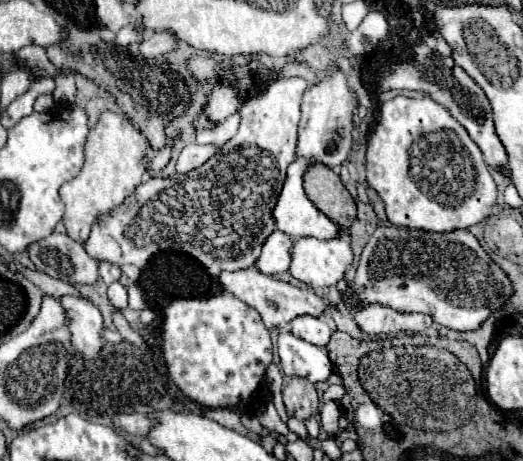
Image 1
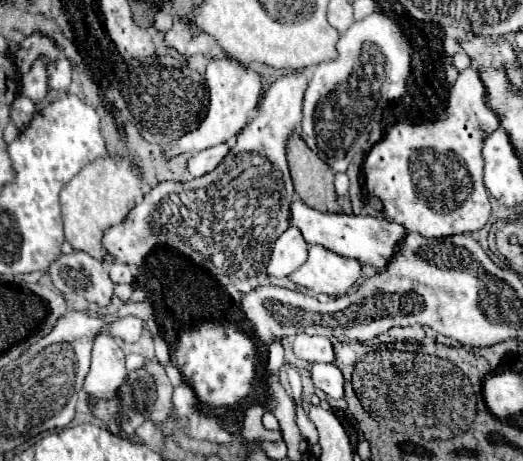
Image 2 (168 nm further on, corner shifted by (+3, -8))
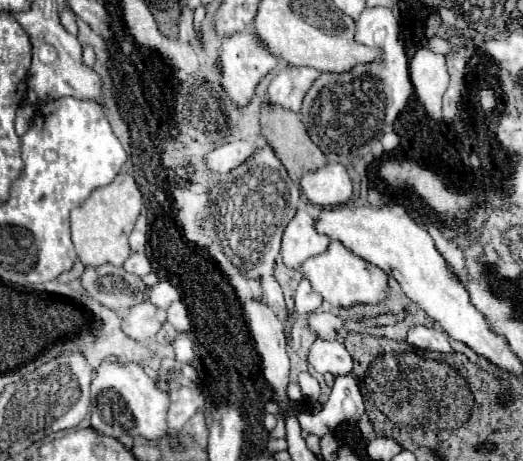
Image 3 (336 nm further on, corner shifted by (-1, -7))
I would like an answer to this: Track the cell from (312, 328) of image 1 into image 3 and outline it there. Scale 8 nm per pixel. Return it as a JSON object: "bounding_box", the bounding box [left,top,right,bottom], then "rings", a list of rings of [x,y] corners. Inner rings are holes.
{"bounding_box":[309,339,353,375],"rings":[[[315,339],[309,347],[309,365],[325,375],[347,375],[353,369],[353,359],[347,353],[345,345],[339,341],[325,341],[325,339]]]}

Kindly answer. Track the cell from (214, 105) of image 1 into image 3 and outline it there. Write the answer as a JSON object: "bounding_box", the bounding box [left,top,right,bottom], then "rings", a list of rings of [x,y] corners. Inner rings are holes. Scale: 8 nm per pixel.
{"bounding_box":[217,31,279,109],"rings":[[[243,31],[233,37],[227,37],[219,49],[219,59],[217,59],[219,83],[221,83],[223,91],[227,93],[227,97],[231,99],[231,103],[241,109],[241,107],[249,105],[249,101],[253,99],[257,83],[267,73],[271,73],[277,65],[279,65],[279,59],[269,55],[269,51],[265,51],[265,47],[261,47],[261,43],[257,43],[257,39],[253,37],[251,31]]]}

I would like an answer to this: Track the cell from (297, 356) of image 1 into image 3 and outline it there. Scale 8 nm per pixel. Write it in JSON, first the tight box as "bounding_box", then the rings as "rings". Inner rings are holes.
{"bounding_box":[299,373,365,437],"rings":[[[349,373],[335,377],[323,411],[317,415],[299,413],[299,423],[307,433],[323,437],[325,433],[333,433],[341,421],[357,421],[359,417],[365,417],[363,397],[353,373]]]}

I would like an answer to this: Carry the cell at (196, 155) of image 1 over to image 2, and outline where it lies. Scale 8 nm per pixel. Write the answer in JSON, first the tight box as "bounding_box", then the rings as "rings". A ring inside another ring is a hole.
{"bounding_box":[187,144,229,178],"rings":[[[219,144],[219,146],[207,148],[207,150],[203,150],[203,152],[197,152],[197,154],[187,162],[189,174],[191,174],[193,178],[199,178],[199,176],[209,174],[211,170],[217,168],[217,164],[221,164],[221,160],[227,156],[227,152],[229,152],[229,144]]]}

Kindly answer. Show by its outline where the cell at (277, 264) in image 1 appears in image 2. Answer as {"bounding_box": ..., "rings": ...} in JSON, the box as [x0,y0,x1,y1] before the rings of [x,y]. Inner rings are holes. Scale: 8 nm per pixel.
{"bounding_box":[267,226,309,276],"rings":[[[289,226],[275,242],[271,262],[267,266],[269,276],[289,276],[307,260],[309,244],[303,240],[301,230],[297,226]]]}

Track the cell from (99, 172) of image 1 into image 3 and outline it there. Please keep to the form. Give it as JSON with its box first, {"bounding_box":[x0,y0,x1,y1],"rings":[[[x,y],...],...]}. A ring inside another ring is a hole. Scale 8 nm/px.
{"bounding_box":[71,175,143,267],"rings":[[[117,175],[109,185],[97,187],[79,207],[71,211],[71,239],[77,257],[83,265],[99,267],[101,263],[113,263],[121,267],[131,255],[127,237],[141,213],[143,197],[131,175]]]}

